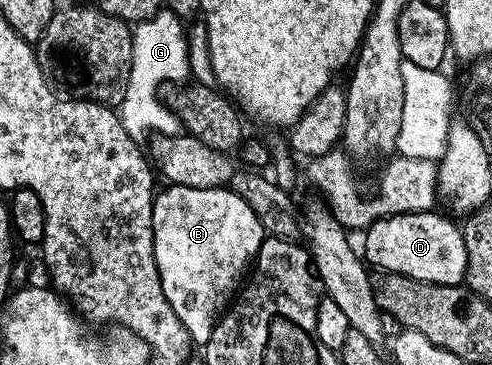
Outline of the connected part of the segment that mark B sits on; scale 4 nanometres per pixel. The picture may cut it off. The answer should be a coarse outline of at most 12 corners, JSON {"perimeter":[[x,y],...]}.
{"perimeter":[[167,185],[154,259],[205,344],[264,227],[233,188]]}

